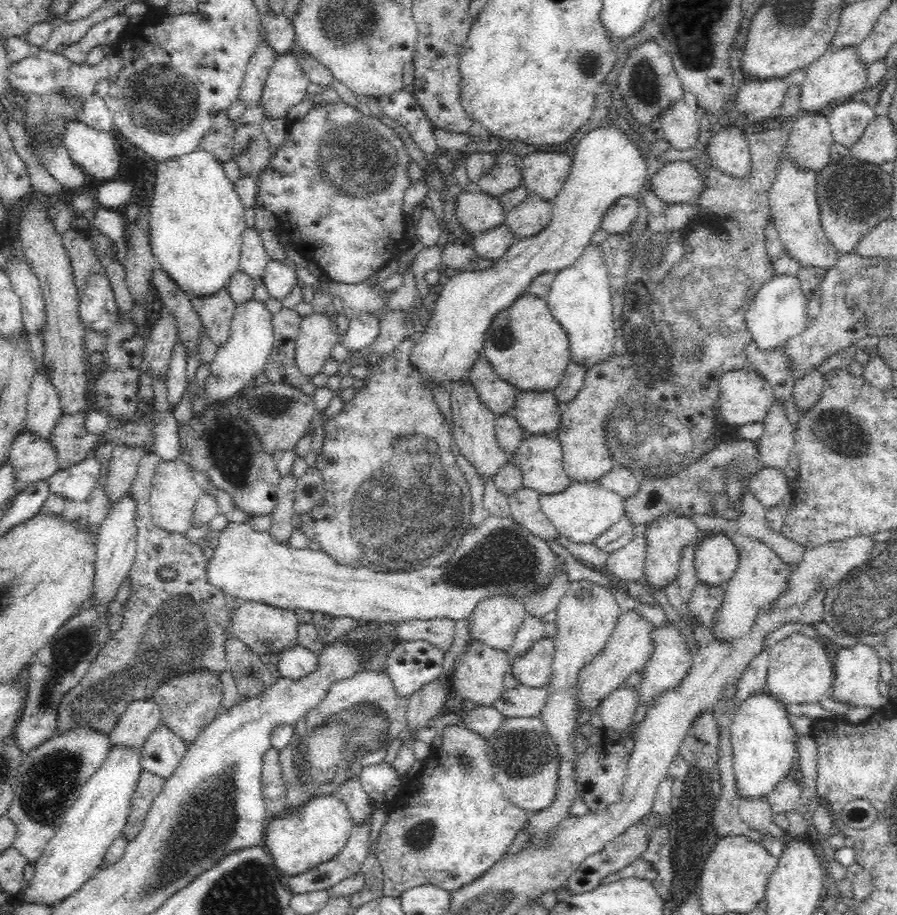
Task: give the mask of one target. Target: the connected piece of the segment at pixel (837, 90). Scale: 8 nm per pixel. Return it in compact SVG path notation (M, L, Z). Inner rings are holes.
M856 45L828 49L818 60L805 68L805 82L800 92L800 108L806 114L815 114L824 105L847 100L852 94L867 87L868 63L856 53Z

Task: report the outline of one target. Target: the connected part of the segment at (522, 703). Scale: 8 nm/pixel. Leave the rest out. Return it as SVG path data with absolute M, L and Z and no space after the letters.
M518 684L514 688L504 689L493 705L508 719L534 718L540 716L546 699L546 687L534 688Z

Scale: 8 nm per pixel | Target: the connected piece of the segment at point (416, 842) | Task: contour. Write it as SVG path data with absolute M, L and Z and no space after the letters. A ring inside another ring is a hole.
M466 725L448 726L442 730L442 742L420 768L410 788L401 787L390 796L390 819L376 840L376 857L384 874L384 895L400 897L416 886L433 885L442 891L456 891L500 860L530 814L515 806L493 777L487 739Z

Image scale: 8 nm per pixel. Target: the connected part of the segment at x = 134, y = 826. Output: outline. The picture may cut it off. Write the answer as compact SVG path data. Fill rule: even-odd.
M143 771L140 774L136 791L134 791L131 812L128 823L122 829L122 835L131 841L144 825L144 820L154 803L154 800L163 791L165 778L152 772Z

